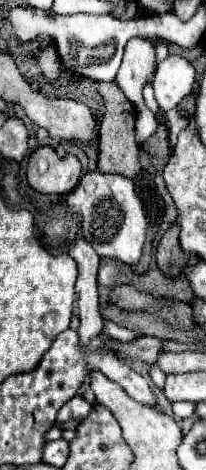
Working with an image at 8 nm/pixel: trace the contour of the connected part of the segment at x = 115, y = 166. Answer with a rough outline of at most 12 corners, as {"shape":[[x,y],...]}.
{"shape":[[116,83],[104,99],[100,159],[106,173],[136,177],[134,105]]}

